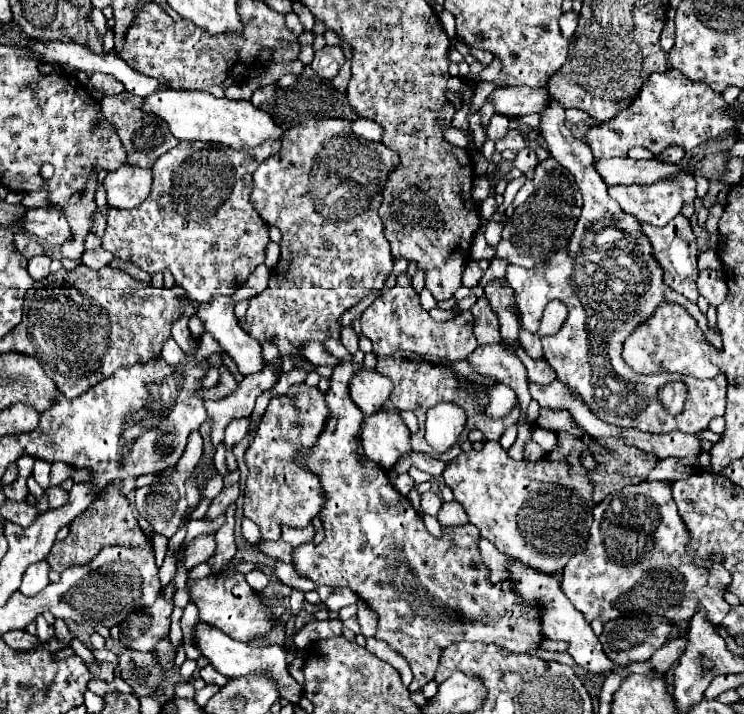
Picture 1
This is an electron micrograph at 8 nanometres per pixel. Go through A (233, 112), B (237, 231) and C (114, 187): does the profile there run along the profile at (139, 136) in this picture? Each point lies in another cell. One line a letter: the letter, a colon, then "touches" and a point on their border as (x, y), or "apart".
A: touches (160, 118)
B: touches (165, 153)
C: touches (138, 165)

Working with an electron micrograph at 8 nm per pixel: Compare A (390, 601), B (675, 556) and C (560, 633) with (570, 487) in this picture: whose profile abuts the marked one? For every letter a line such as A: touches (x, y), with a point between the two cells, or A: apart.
A: touches (476, 527)
B: touches (586, 542)
C: touches (532, 567)

